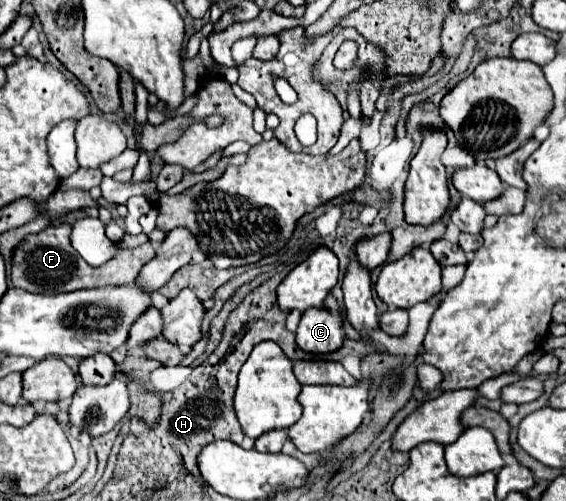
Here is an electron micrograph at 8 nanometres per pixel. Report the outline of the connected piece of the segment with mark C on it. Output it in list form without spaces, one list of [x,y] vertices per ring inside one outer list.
[[[308,309],[308,313],[302,315],[300,325],[296,329],[296,345],[312,355],[320,355],[320,353],[332,353],[336,349],[342,347],[344,341],[344,329],[342,329],[342,315],[334,315],[328,309]]]

